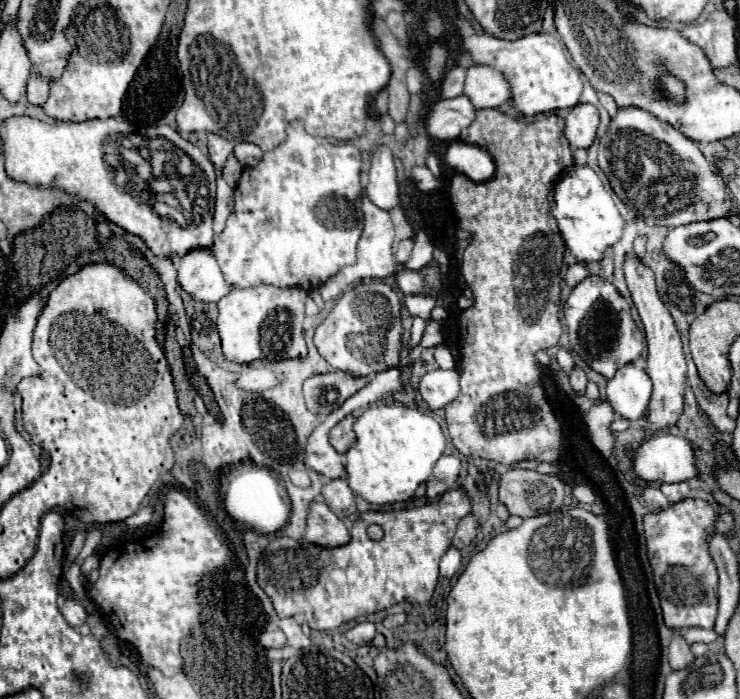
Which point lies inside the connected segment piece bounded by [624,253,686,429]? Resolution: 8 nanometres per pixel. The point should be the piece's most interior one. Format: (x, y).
(666, 366)

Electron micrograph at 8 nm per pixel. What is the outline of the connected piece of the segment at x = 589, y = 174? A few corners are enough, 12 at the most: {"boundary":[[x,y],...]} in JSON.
{"boundary":[[566,169],[552,215],[580,263],[602,261],[624,219],[598,175]]}

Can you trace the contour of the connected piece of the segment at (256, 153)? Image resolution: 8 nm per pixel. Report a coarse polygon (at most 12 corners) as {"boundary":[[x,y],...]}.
{"boundary":[[244,141],[234,147],[242,167],[252,167],[262,159],[262,149]]}

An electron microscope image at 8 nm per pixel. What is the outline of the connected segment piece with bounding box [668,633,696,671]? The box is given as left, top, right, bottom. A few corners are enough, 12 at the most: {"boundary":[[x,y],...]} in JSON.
{"boundary":[[680,633],[670,643],[670,667],[688,667],[692,655]]}

